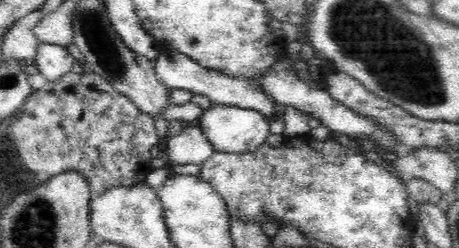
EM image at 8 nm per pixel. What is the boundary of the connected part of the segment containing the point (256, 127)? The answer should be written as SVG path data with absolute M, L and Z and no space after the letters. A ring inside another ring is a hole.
M213 104L200 116L199 125L215 150L223 153L242 154L255 151L265 143L270 134L269 120L253 108Z

